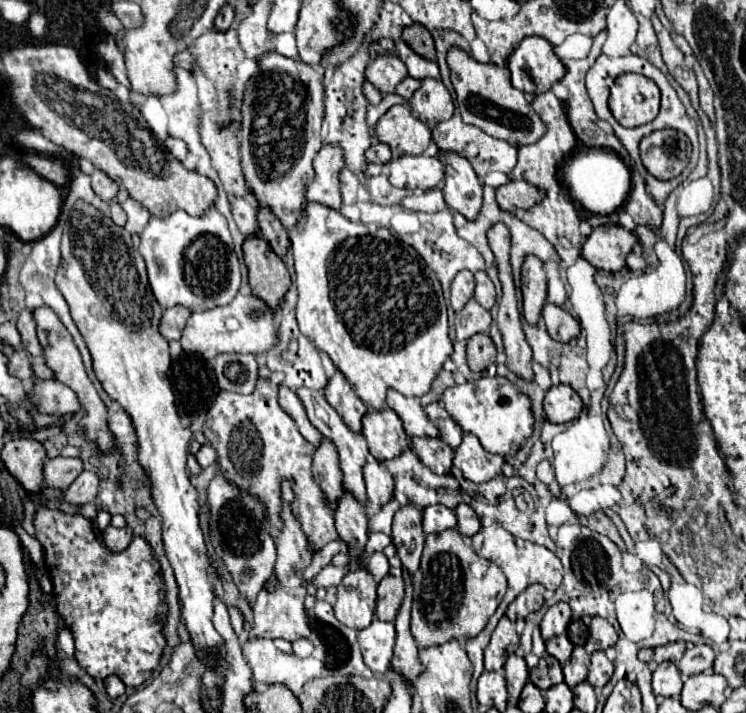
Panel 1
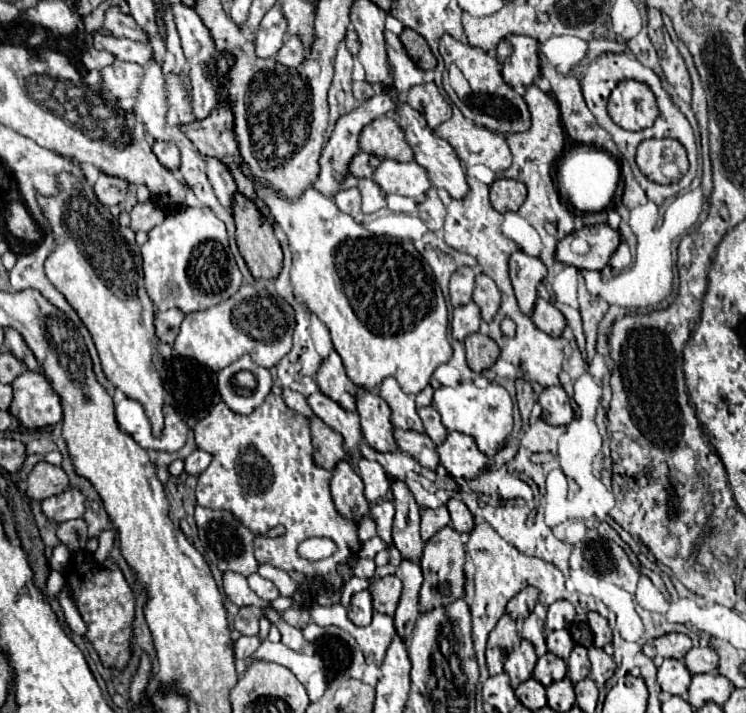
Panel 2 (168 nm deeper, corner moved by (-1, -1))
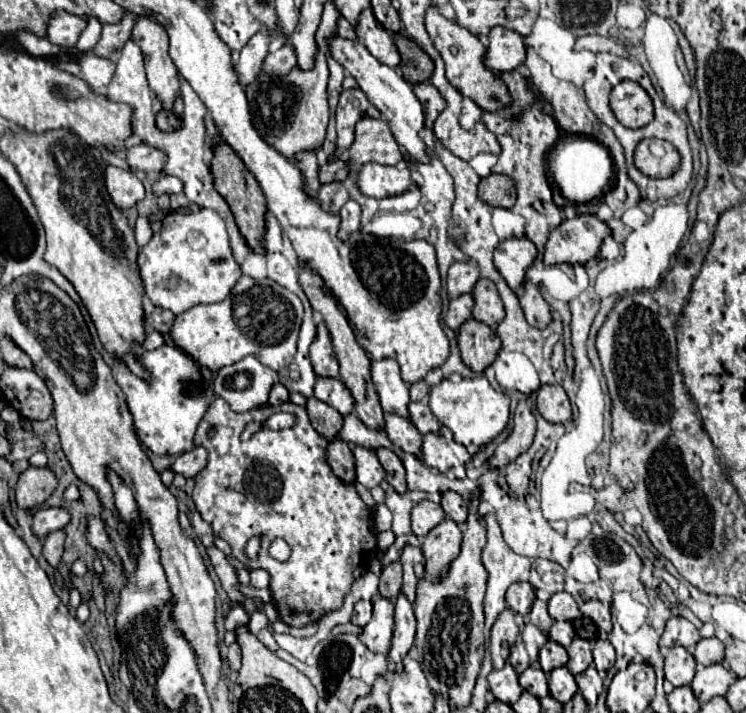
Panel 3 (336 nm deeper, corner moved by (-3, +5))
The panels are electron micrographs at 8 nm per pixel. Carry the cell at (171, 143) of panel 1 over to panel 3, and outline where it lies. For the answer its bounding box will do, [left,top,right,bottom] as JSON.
[126,143,164,173]

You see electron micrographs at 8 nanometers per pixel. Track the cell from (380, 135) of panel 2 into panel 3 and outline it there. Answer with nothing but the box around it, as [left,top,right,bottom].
[350,117,402,165]

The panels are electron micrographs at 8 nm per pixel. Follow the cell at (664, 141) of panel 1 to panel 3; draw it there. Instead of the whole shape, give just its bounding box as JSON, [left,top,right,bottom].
[634,139,680,177]

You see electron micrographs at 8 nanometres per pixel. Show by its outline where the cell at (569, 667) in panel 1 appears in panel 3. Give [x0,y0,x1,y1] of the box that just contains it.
[566,637,592,675]

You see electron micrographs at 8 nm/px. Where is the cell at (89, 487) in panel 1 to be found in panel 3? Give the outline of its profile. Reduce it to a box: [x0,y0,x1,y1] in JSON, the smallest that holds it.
[32,507,70,537]

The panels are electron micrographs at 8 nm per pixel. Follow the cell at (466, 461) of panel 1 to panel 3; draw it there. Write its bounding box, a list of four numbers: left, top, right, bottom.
[422,427,472,473]

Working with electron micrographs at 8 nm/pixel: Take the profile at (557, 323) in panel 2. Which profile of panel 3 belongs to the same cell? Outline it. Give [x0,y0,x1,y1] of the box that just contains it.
[520,281,552,329]

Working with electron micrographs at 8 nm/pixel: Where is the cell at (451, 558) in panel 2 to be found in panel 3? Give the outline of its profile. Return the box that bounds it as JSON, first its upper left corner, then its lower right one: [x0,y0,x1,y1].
[422,519,462,581]

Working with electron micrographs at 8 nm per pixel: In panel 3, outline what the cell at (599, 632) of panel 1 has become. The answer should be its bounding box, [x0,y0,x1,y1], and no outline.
[580,599,612,633]

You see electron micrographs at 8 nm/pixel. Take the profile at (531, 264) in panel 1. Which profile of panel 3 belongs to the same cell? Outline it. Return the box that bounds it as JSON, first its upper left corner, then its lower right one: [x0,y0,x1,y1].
[494,237,536,291]

